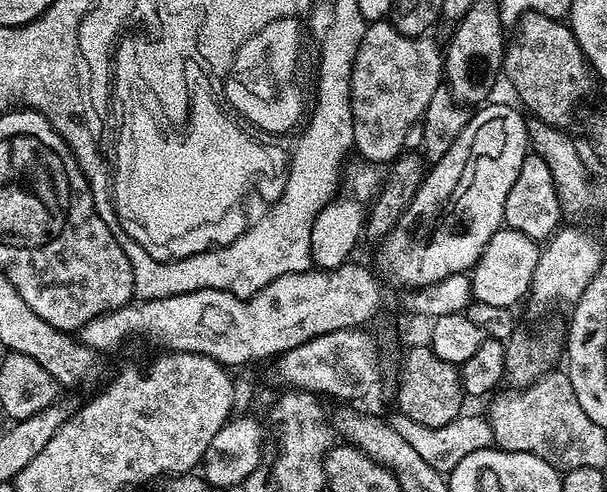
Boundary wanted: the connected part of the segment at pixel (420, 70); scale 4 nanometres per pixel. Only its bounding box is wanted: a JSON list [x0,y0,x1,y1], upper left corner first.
[352,19,444,165]

